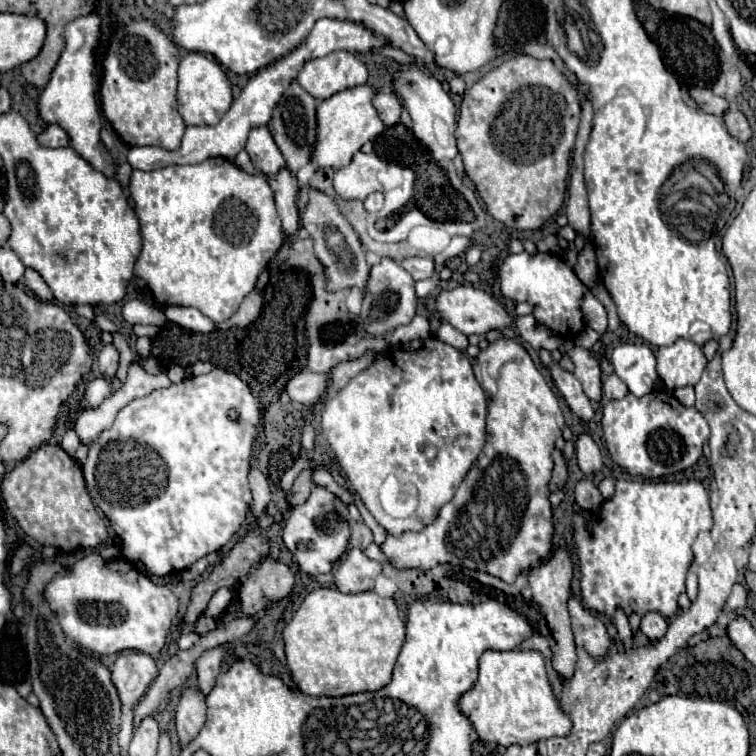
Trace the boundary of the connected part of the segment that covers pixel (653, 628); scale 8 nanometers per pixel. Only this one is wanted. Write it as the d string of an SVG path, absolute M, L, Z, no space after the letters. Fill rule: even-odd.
M648 612L642 616L640 628L650 640L658 640L658 636L662 636L662 632L666 632L666 624L668 624L668 620L660 612Z

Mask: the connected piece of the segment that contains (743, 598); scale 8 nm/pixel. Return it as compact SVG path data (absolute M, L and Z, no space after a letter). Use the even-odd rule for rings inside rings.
M735 584L722 613L734 612L739 608L745 607L747 605L748 594L749 591L746 587L743 587L741 584Z

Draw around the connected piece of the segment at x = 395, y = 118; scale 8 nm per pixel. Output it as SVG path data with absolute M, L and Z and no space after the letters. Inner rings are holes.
M378 90L374 94L374 100L372 100L374 108L378 110L378 116L380 120L386 124L386 126L394 126L396 122L400 122L400 102L394 94L390 92L384 92L384 90Z

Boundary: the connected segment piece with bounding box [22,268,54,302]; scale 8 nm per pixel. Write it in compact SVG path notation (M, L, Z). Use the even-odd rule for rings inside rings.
M26 268L24 272L24 278L22 278L22 284L32 290L40 300L46 300L46 302L52 302L54 300L54 294L50 292L48 284L42 280L42 276L38 276L38 272L34 272L32 268Z

